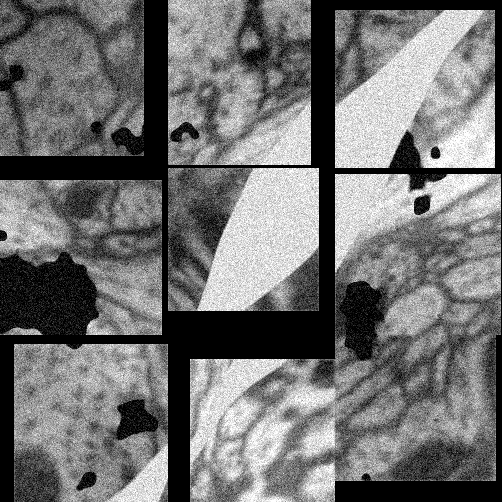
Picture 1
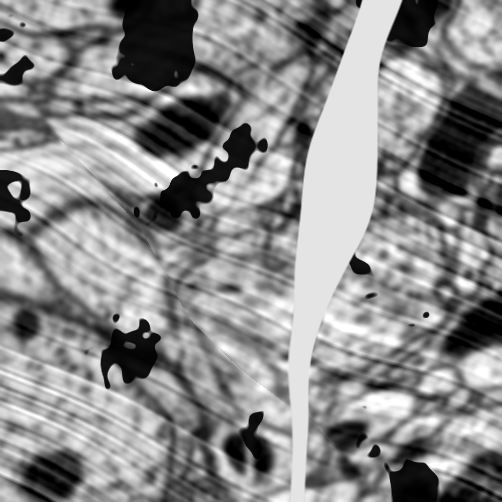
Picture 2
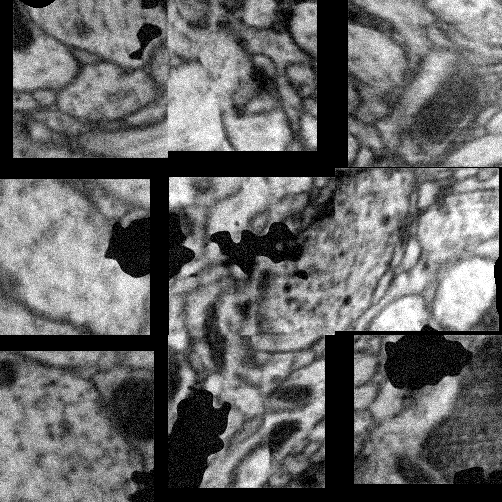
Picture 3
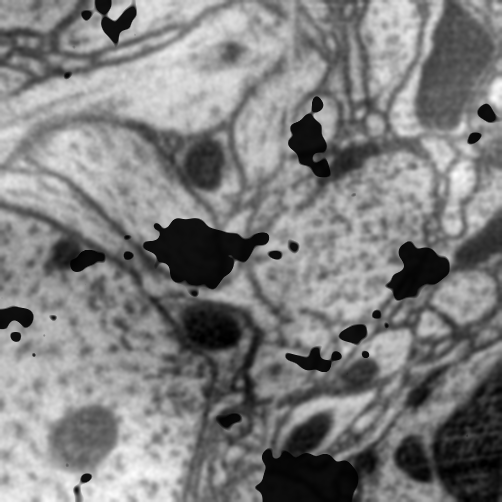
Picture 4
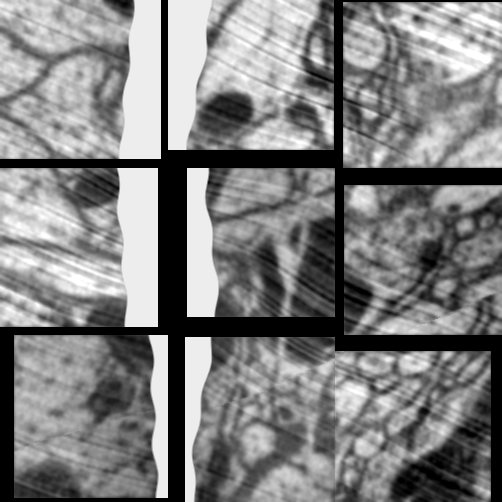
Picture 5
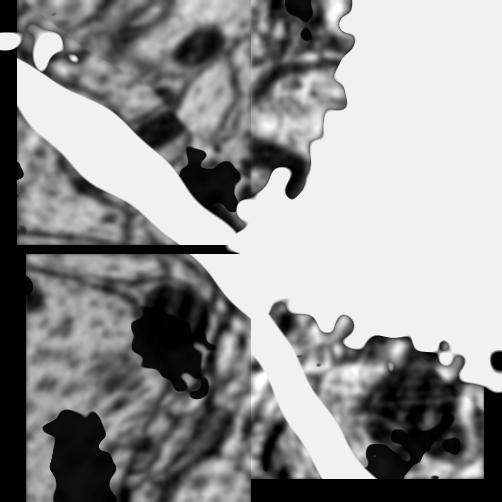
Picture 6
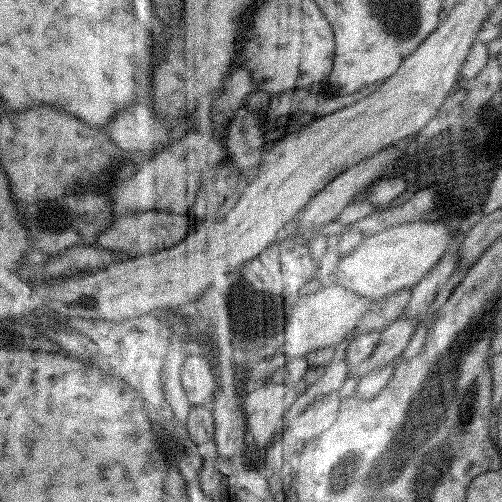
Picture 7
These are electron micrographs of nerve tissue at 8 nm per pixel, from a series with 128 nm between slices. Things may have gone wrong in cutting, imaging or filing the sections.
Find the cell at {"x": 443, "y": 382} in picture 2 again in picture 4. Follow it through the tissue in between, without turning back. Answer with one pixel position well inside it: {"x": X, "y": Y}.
{"x": 431, "y": 322}

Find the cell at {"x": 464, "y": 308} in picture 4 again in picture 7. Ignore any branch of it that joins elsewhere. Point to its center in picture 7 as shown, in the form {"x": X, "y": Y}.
{"x": 325, "y": 320}

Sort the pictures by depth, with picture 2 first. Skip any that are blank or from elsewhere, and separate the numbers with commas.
2, 4, 3, 6, 5, 1, 7

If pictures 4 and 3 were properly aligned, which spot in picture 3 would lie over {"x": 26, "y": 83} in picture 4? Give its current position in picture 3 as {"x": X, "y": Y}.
{"x": 36, "y": 134}

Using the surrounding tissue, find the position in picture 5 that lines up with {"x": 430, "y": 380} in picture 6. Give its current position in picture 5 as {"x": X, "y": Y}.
{"x": 468, "y": 454}

